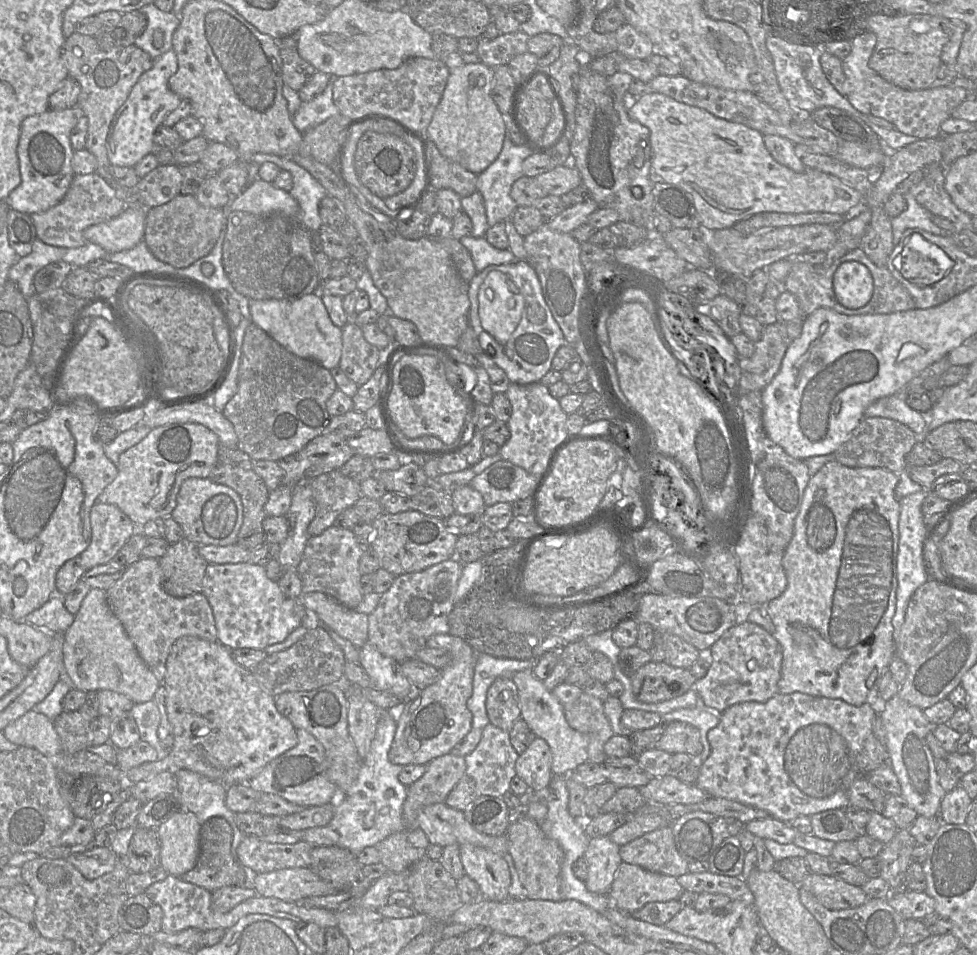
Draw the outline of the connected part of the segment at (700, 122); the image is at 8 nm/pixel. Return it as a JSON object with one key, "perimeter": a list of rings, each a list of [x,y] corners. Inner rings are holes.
{"perimeter":[[[658,92],[645,93],[628,109],[629,116],[650,130],[653,178],[675,184],[692,196],[693,205],[705,231],[733,227],[760,213],[834,213],[851,216],[864,204],[860,192],[841,179],[815,169],[797,173],[778,163],[767,150],[759,131],[728,121],[708,111],[678,102]]]}

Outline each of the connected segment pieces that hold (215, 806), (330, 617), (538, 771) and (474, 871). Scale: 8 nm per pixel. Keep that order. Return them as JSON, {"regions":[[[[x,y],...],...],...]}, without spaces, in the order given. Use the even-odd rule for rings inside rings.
{"regions":[[[[186,769],[174,772],[177,779],[176,794],[184,810],[194,813],[200,824],[214,816],[224,817],[233,830],[231,852],[237,858],[237,848],[245,834],[236,824],[236,813],[225,803],[227,786],[206,776]]],[[[310,592],[302,594],[300,603],[307,611],[315,613],[316,618],[334,630],[341,637],[350,641],[356,648],[360,649],[368,641],[368,615],[347,608],[333,597],[322,592]]],[[[540,737],[532,741],[528,748],[518,755],[516,775],[529,787],[529,791],[548,788],[552,780],[552,753],[547,742]]],[[[469,843],[460,847],[464,873],[479,887],[484,899],[501,902],[509,897],[511,877],[503,855]]]]}

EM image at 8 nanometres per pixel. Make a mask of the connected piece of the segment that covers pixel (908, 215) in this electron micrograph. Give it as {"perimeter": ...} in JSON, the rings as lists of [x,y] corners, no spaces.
{"perimeter":[[[910,192],[904,197],[907,208],[900,215],[891,218],[894,246],[899,244],[904,233],[909,229],[921,229],[933,235],[947,234],[933,223],[932,214],[918,203]]]}

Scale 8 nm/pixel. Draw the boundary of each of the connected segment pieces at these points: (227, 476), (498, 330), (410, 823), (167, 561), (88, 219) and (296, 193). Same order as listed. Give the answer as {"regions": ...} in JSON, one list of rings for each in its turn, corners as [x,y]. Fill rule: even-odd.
{"regions":[[[[222,444],[218,449],[218,460],[209,479],[233,489],[241,498],[244,519],[238,534],[237,544],[249,551],[262,546],[265,541],[263,520],[266,517],[264,506],[270,491],[263,479],[254,471],[253,460],[240,448],[229,448]]],[[[494,270],[486,276],[485,280],[480,286],[478,300],[479,317],[482,327],[498,342],[506,343],[521,320],[522,312],[526,306],[525,297],[521,296],[519,293],[512,293],[508,288],[507,275],[503,272]],[[510,298],[513,298],[516,302],[515,307],[512,309],[507,307],[507,301]]],[[[451,753],[429,762],[424,775],[407,788],[402,808],[404,830],[418,827],[418,815],[424,807],[445,802],[451,790],[465,775],[465,770],[465,757]]],[[[183,538],[171,544],[159,560],[162,587],[173,597],[187,597],[203,591],[202,582],[208,562],[200,555],[198,545]]],[[[96,172],[75,174],[60,202],[46,211],[30,214],[30,218],[35,226],[37,238],[42,242],[57,247],[75,248],[88,242],[83,236],[87,227],[118,216],[125,207],[126,201],[120,193]]],[[[257,153],[252,156],[252,161],[259,164],[268,161],[291,173],[293,187],[289,193],[299,204],[299,223],[311,232],[318,232],[322,226],[319,216],[320,202],[328,195],[325,188],[307,170],[290,159]]]]}

